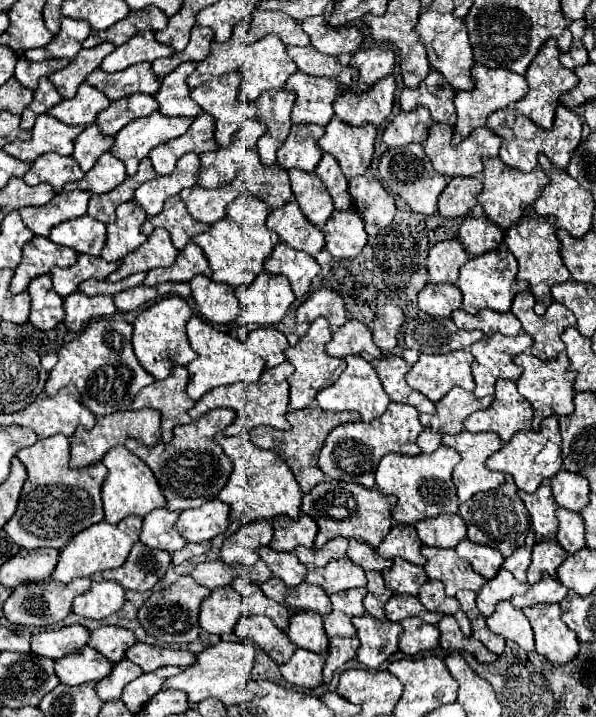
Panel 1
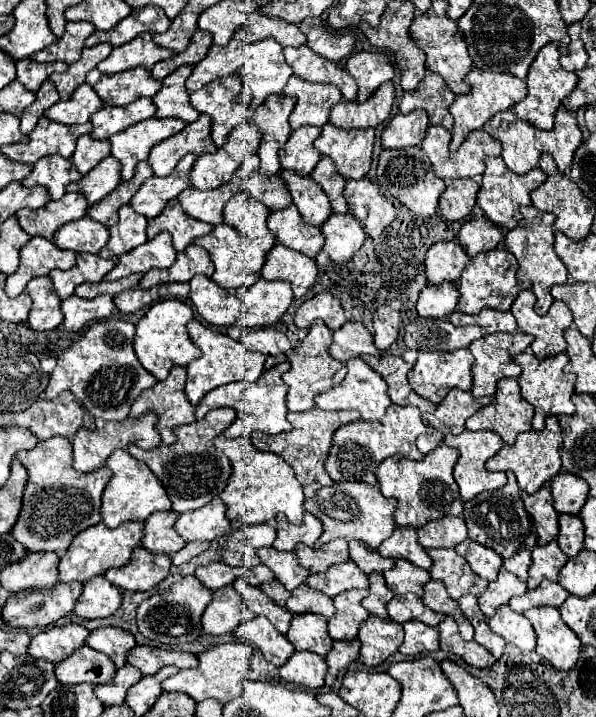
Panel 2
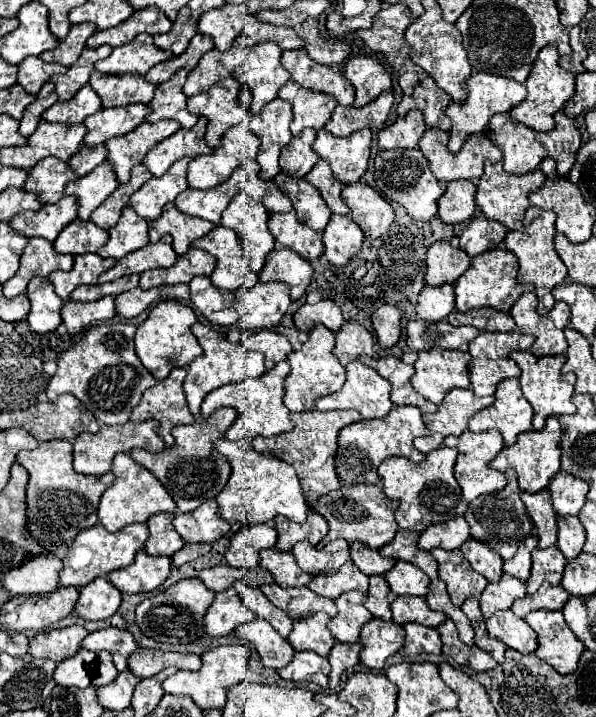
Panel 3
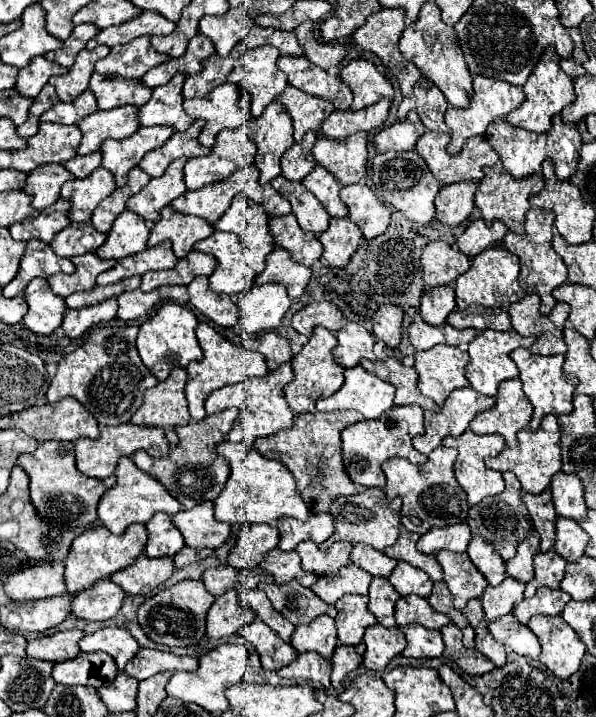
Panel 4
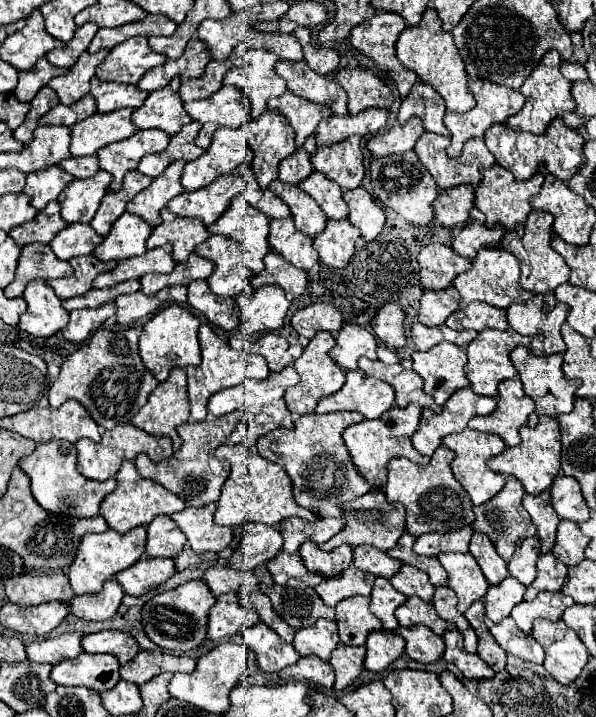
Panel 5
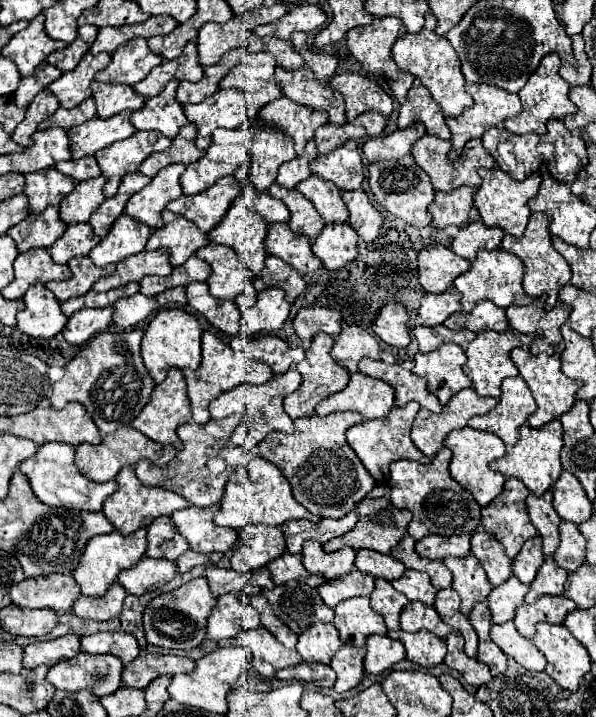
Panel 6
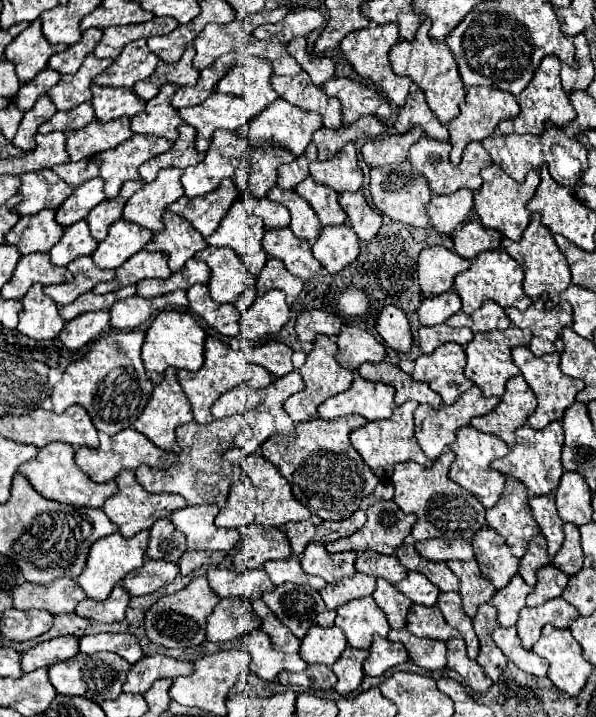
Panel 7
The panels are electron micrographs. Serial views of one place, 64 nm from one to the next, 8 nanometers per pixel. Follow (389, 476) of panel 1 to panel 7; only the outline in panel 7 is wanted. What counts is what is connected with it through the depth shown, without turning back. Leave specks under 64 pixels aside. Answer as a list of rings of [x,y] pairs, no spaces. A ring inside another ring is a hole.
[[[446,450],[442,452],[442,456],[434,460],[430,468],[420,466],[418,462],[402,462],[394,466],[394,474],[392,474],[394,502],[400,506],[402,512],[416,514],[416,522],[412,526],[414,540],[428,540],[428,538],[472,540],[472,536],[486,524],[484,518],[486,508],[478,502],[478,498],[450,480],[448,470],[452,462],[454,462],[454,454]]]

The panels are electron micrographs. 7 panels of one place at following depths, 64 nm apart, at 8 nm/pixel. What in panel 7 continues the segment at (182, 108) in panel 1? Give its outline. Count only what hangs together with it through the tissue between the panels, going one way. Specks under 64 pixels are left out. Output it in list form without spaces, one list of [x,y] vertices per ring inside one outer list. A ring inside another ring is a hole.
[[[164,84],[158,96],[146,102],[144,112],[132,116],[132,130],[138,134],[156,134],[174,142],[178,136],[178,126],[184,122],[178,116],[178,110],[170,106],[174,92],[174,84]]]

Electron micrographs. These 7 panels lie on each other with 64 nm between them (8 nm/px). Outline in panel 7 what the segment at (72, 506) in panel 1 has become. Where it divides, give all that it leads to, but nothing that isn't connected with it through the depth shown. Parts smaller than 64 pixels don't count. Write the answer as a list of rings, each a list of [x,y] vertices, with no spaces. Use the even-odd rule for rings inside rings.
[[[52,442],[44,448],[40,448],[38,456],[30,462],[24,462],[18,468],[20,474],[24,474],[28,478],[28,482],[32,484],[32,488],[48,498],[48,500],[56,500],[60,504],[70,504],[70,506],[86,506],[86,508],[102,508],[102,504],[106,502],[106,498],[110,498],[114,492],[118,492],[118,486],[114,482],[92,482],[74,462],[74,448],[70,444],[64,442]]]

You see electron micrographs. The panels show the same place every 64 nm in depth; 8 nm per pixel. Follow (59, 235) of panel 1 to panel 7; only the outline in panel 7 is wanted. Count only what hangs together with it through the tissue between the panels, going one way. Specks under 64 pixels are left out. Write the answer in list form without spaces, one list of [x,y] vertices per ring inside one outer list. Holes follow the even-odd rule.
[[[84,220],[68,226],[58,244],[50,250],[50,258],[54,266],[66,266],[78,256],[90,256],[96,250],[98,242],[92,238],[90,228]]]

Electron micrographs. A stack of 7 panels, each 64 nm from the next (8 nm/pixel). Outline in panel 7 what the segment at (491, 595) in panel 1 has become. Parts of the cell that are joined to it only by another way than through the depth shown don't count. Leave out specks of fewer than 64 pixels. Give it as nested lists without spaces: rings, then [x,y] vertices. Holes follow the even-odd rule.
[[[518,574],[508,582],[506,588],[502,590],[496,590],[496,594],[492,596],[492,604],[494,608],[498,610],[498,624],[508,628],[508,626],[514,626],[516,620],[518,620],[518,614],[520,610],[526,606],[524,600],[526,596],[532,592],[532,586],[528,586]]]

